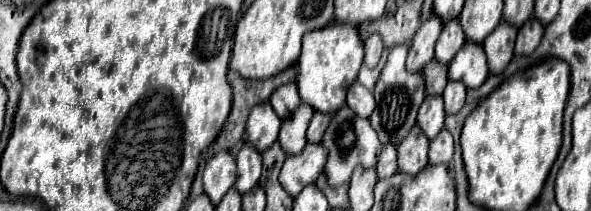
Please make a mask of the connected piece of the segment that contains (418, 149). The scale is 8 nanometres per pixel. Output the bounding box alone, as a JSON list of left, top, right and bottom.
[398,125,428,175]

